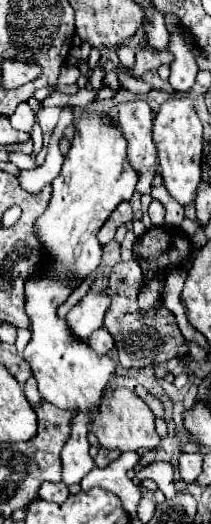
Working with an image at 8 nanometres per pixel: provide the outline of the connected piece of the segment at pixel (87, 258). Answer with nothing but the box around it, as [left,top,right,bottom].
[24,113,138,413]

